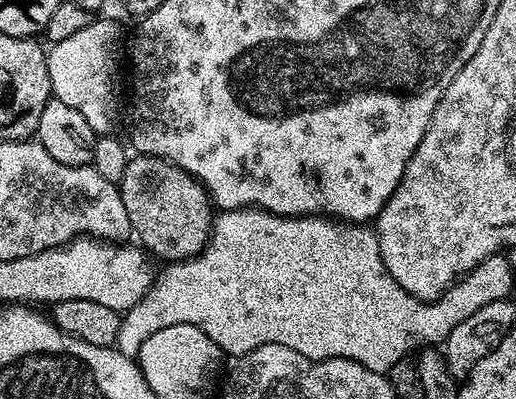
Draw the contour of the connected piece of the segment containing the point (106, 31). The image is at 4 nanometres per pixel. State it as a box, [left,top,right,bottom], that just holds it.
[46,20,122,136]

